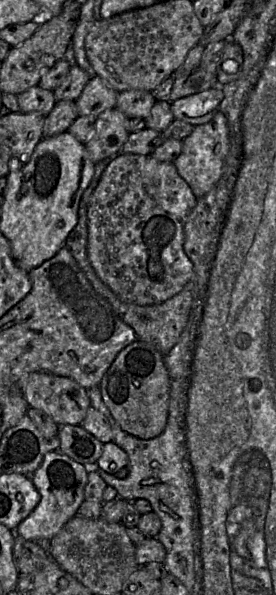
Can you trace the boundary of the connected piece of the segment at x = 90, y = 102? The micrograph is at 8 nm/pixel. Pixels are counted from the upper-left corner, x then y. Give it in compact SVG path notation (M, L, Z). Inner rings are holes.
M99 76L91 77L75 101L78 116L97 117L104 111L115 108L118 93Z

